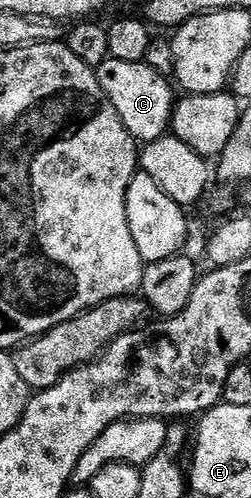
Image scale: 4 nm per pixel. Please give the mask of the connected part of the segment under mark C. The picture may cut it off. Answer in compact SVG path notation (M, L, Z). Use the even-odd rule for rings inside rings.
M109 57L102 66L95 68L98 81L110 101L110 105L114 105L114 109L118 109L118 117L122 121L122 125L126 125L128 132L141 144L152 143L155 139L161 139L163 135L169 134L172 126L174 106L174 96L172 97L173 84L170 82L170 79L170 84L168 84L167 77L159 75L150 64L151 62L148 61L131 63L130 61L118 61Z

